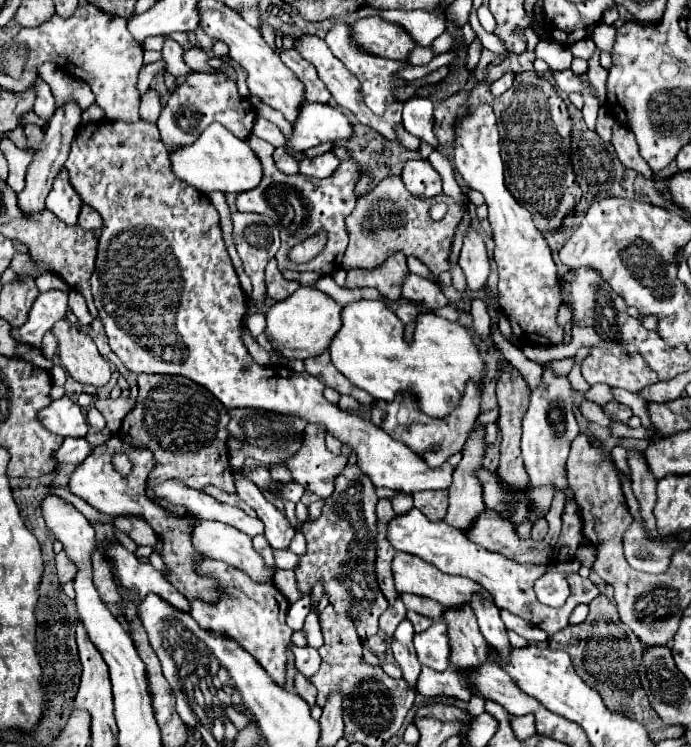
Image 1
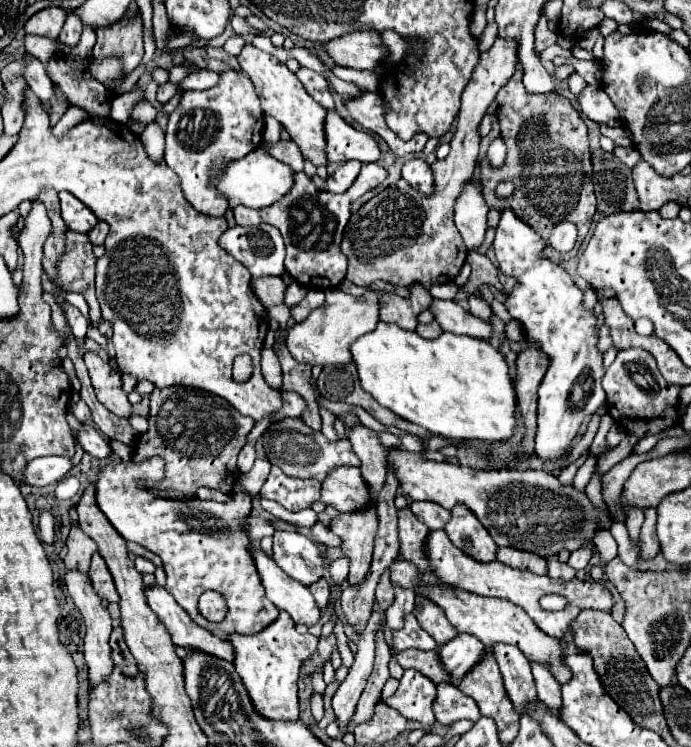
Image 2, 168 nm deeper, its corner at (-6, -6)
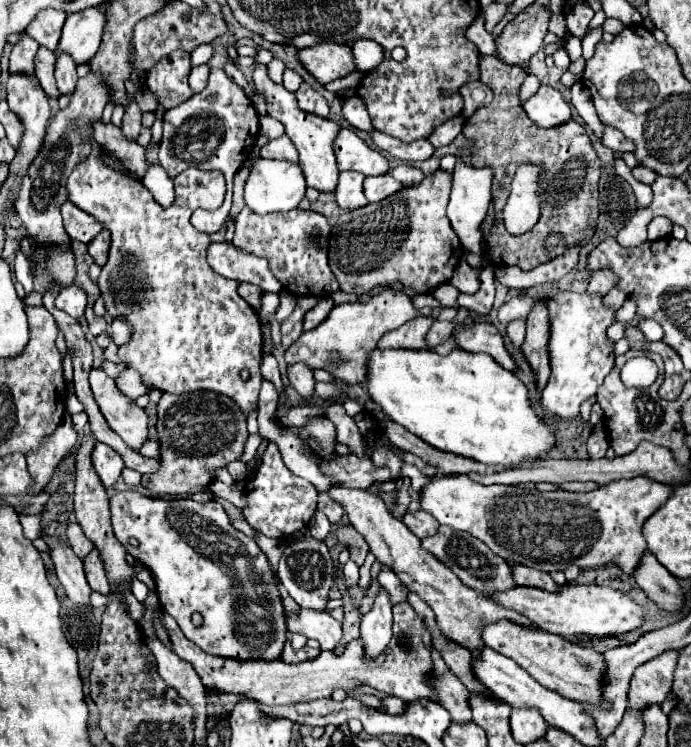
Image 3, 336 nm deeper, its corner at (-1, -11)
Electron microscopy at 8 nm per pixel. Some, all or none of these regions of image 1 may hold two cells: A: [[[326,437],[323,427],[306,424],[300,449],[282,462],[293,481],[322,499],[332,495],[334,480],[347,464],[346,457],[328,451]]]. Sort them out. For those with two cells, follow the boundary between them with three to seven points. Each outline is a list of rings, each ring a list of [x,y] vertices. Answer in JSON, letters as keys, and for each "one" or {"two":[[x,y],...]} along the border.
{"A":"one"}

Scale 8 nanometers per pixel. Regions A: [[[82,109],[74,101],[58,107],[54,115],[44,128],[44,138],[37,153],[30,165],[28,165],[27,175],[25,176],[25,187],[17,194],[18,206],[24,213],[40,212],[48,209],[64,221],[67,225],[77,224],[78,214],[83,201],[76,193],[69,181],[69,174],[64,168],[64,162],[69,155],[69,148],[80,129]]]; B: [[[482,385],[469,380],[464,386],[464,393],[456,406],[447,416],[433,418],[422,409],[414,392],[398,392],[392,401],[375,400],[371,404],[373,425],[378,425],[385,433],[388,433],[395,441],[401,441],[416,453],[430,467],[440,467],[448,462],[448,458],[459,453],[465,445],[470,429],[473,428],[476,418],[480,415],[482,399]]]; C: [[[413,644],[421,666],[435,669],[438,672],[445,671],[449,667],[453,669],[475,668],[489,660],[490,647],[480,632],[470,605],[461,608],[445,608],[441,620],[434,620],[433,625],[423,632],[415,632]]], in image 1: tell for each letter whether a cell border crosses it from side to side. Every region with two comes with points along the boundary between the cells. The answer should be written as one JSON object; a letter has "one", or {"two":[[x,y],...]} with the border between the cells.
{"A":{"two":[[63,168],[55,175],[51,187],[45,196],[45,208]]},"B":"one","C":{"two":[[442,618],[446,626],[449,645],[448,663],[450,666]]}}

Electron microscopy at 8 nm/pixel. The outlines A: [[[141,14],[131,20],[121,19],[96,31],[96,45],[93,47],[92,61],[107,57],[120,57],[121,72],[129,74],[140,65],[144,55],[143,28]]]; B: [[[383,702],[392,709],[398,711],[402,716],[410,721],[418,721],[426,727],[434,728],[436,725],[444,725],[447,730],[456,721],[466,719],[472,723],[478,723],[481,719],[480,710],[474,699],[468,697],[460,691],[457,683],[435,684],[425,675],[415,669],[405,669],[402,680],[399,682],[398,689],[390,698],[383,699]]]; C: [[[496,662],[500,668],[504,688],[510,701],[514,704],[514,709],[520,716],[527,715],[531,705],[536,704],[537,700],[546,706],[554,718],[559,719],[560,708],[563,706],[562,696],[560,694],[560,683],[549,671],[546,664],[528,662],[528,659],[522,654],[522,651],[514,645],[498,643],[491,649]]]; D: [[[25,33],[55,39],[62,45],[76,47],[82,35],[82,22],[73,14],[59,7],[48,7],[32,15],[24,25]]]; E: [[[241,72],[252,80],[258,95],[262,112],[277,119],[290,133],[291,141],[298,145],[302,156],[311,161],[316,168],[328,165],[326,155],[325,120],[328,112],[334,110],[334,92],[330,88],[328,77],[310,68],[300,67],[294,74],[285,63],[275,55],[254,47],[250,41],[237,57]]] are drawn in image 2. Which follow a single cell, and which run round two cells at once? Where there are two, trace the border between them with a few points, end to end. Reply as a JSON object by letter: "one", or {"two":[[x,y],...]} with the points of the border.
{"A":"one","B":{"two":[[437,684],[436,696],[432,704],[437,724]]},"C":{"two":[[531,662],[531,675],[534,679],[538,699]]},"D":{"two":[[67,12],[61,26],[57,40]]},"E":{"two":[[295,74],[307,94],[328,111]]}}

